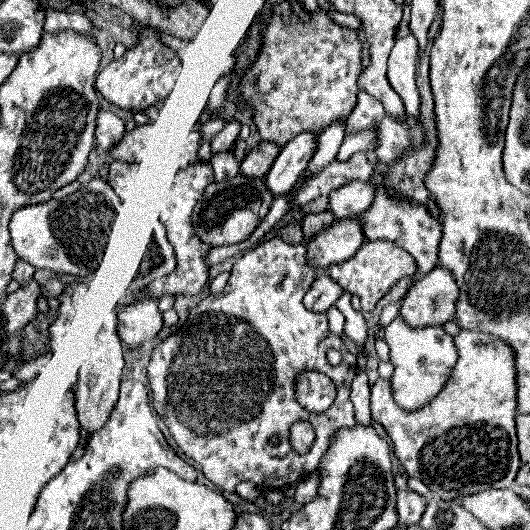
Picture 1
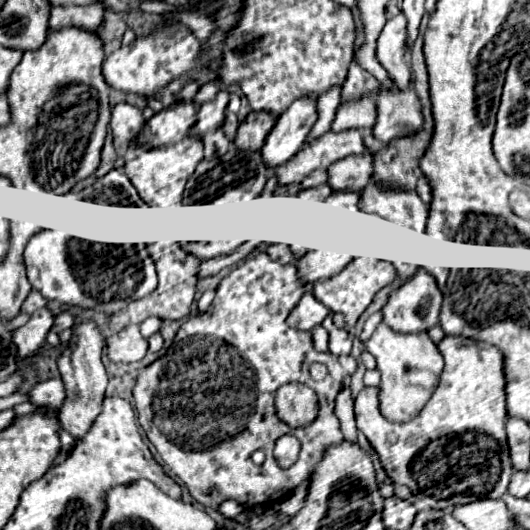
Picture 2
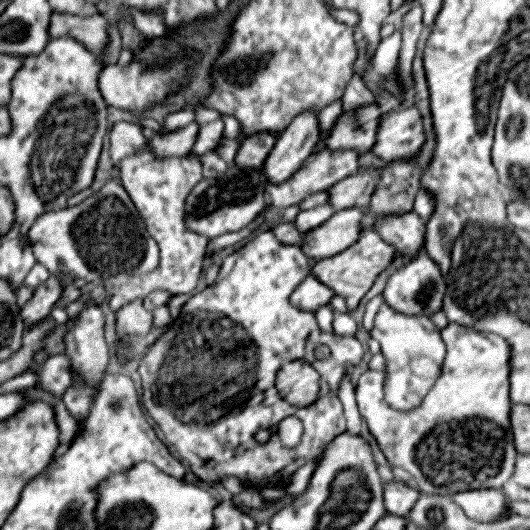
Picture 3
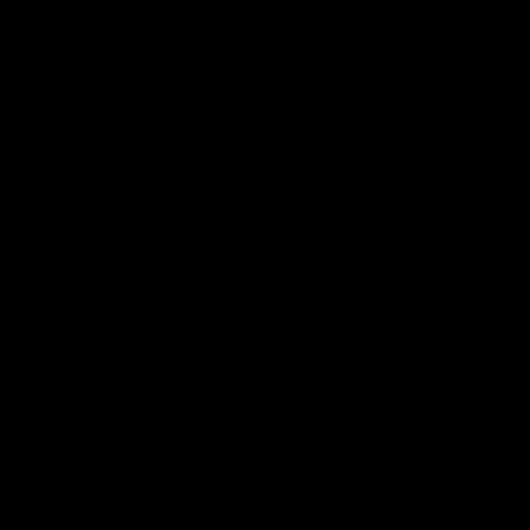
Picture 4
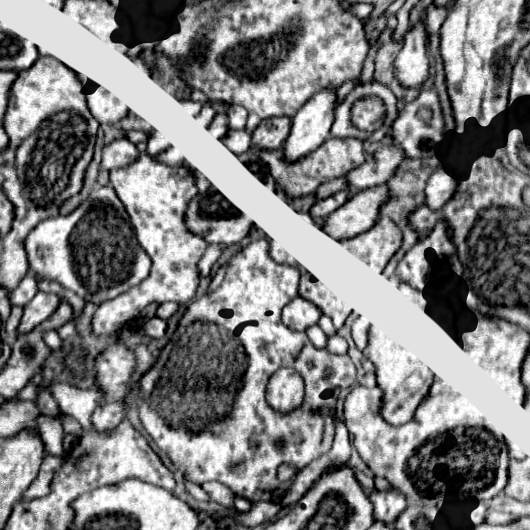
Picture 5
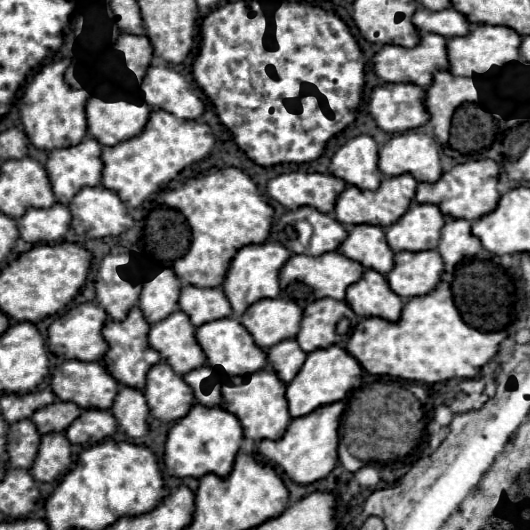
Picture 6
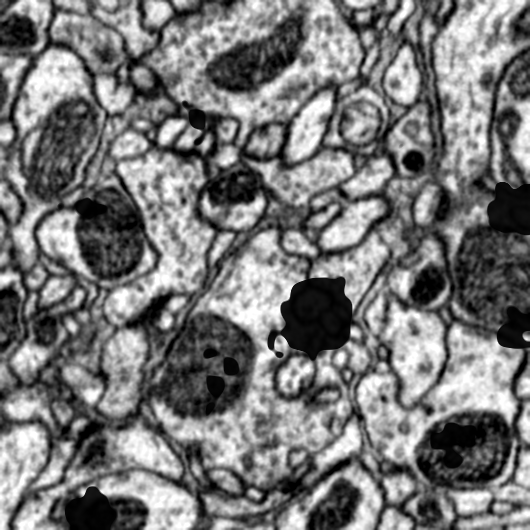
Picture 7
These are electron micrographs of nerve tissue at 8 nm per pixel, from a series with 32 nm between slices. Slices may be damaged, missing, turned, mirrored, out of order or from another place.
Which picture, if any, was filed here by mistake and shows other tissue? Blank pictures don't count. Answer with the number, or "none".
6

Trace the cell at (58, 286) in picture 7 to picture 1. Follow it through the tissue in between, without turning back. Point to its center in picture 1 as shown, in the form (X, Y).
(19, 310)

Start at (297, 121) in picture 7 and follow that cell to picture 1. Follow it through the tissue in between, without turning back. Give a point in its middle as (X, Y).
(295, 158)

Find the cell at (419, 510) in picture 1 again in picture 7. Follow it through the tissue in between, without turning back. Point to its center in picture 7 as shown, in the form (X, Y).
(399, 485)

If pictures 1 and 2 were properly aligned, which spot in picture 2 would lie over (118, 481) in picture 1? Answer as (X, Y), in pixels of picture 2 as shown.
(102, 488)

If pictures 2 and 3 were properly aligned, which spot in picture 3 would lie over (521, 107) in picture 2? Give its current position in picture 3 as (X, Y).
(519, 121)

